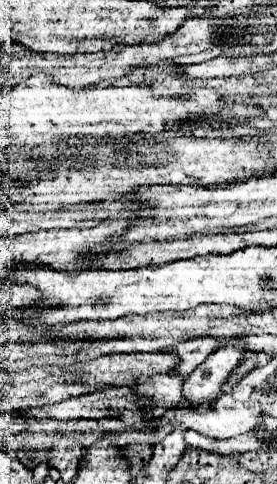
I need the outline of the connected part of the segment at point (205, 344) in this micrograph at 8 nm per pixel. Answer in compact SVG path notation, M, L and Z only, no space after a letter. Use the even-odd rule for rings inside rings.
M192 338L176 346L182 366L178 366L178 374L190 374L198 364L202 364L208 354L212 354L218 346L222 346L222 338Z

